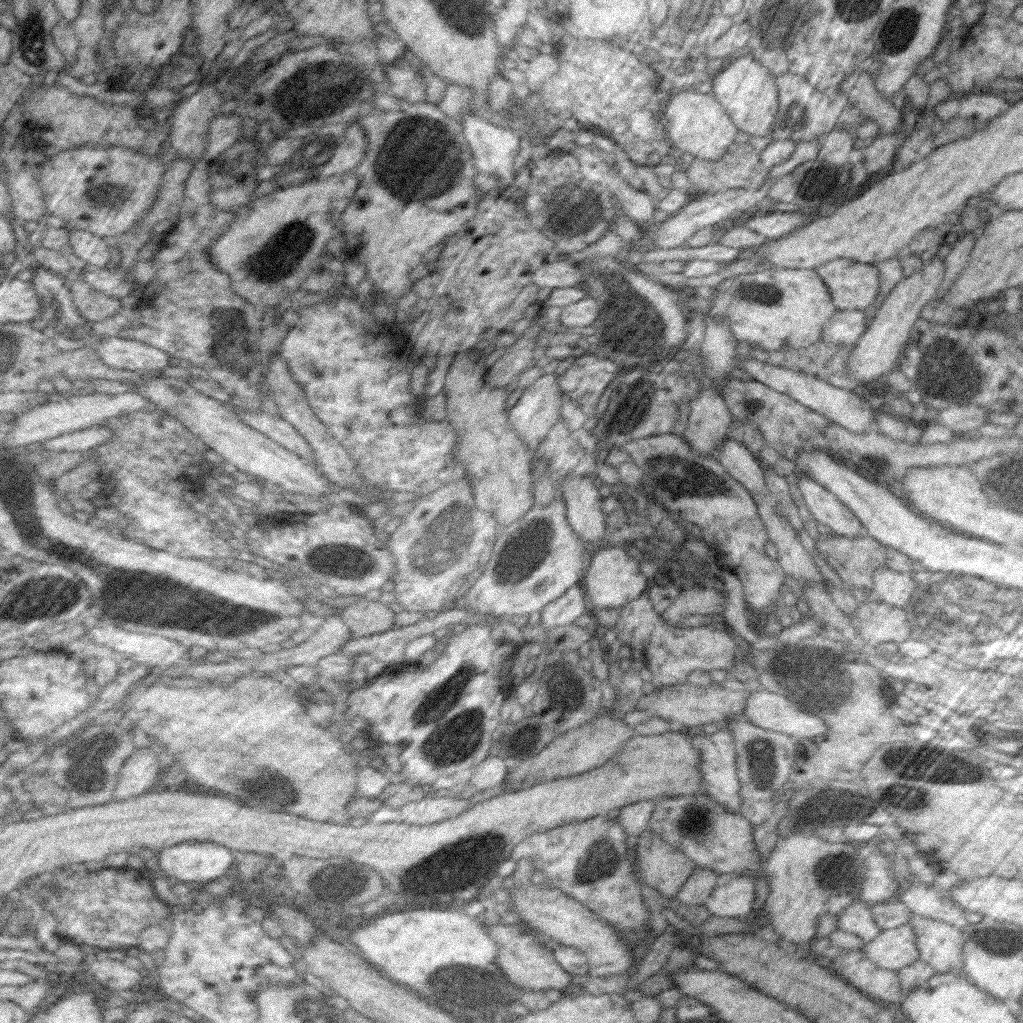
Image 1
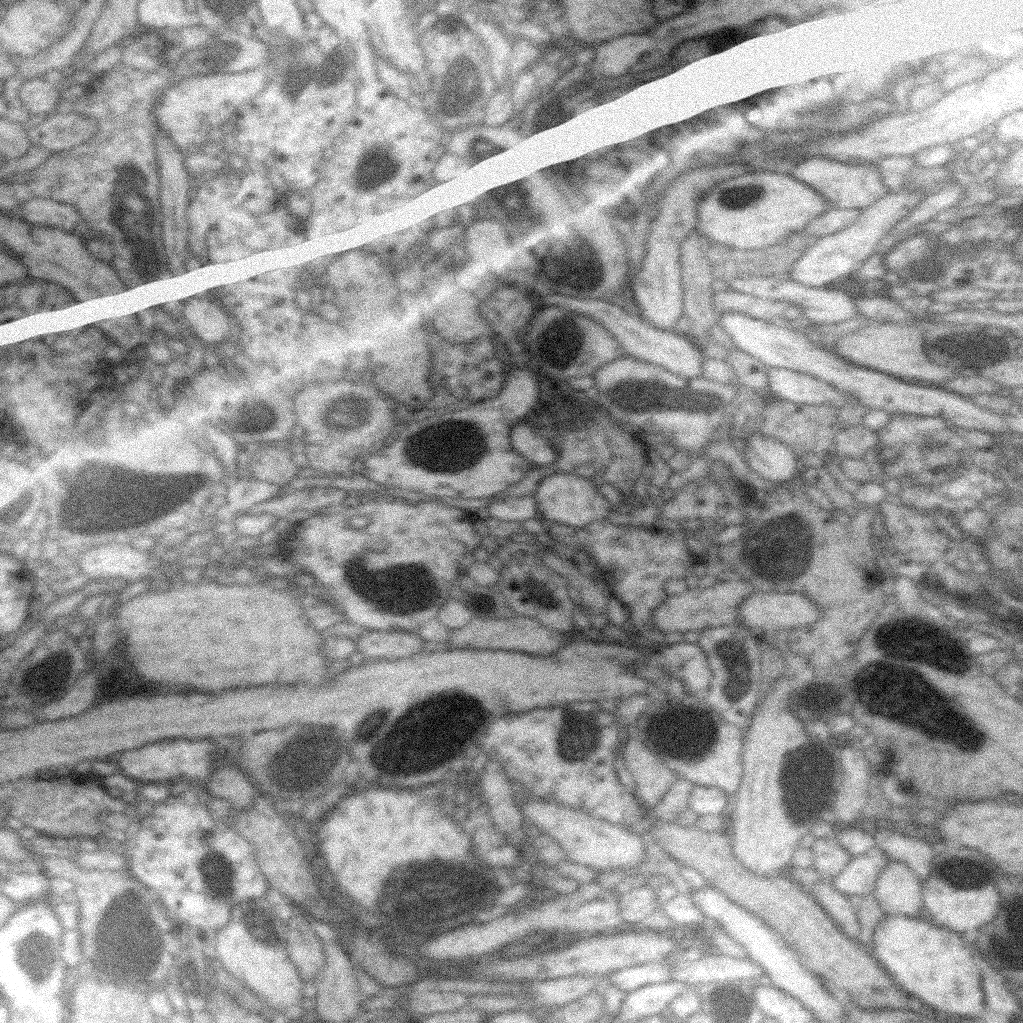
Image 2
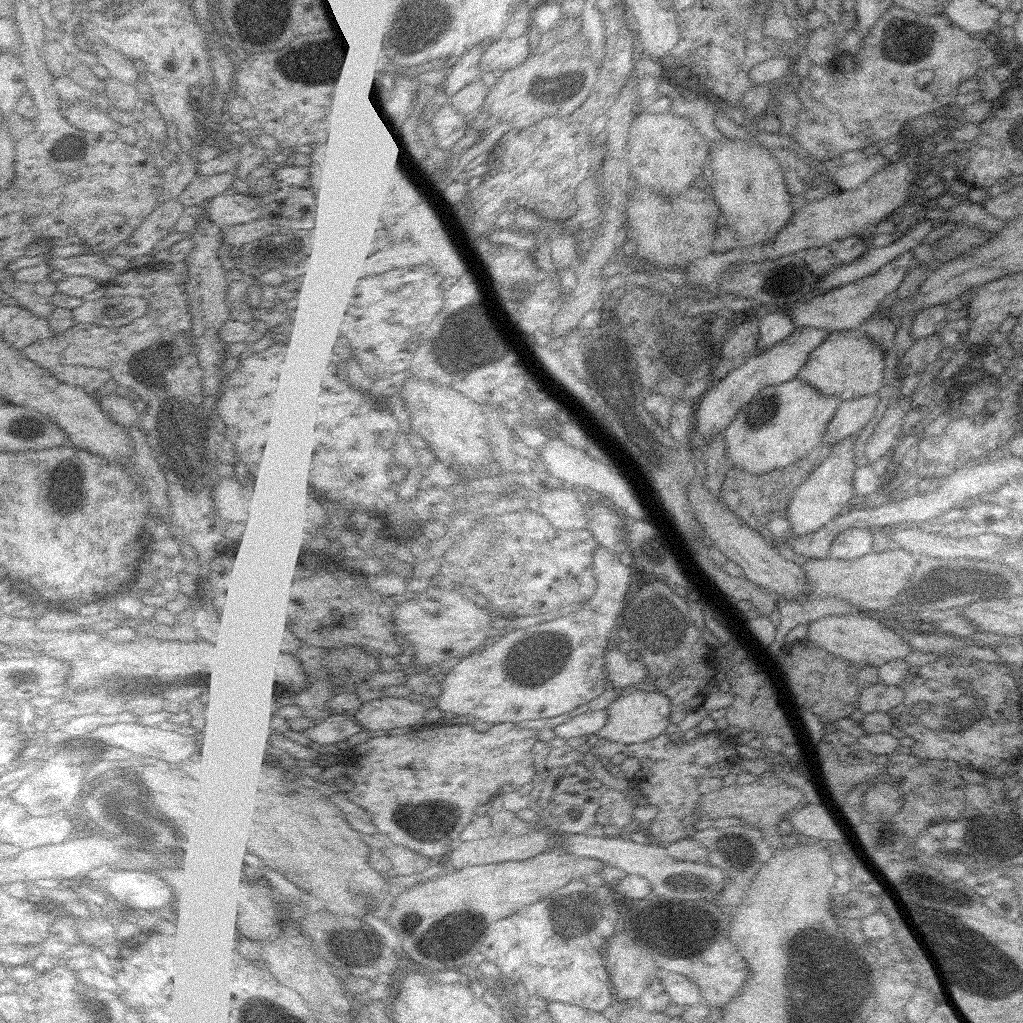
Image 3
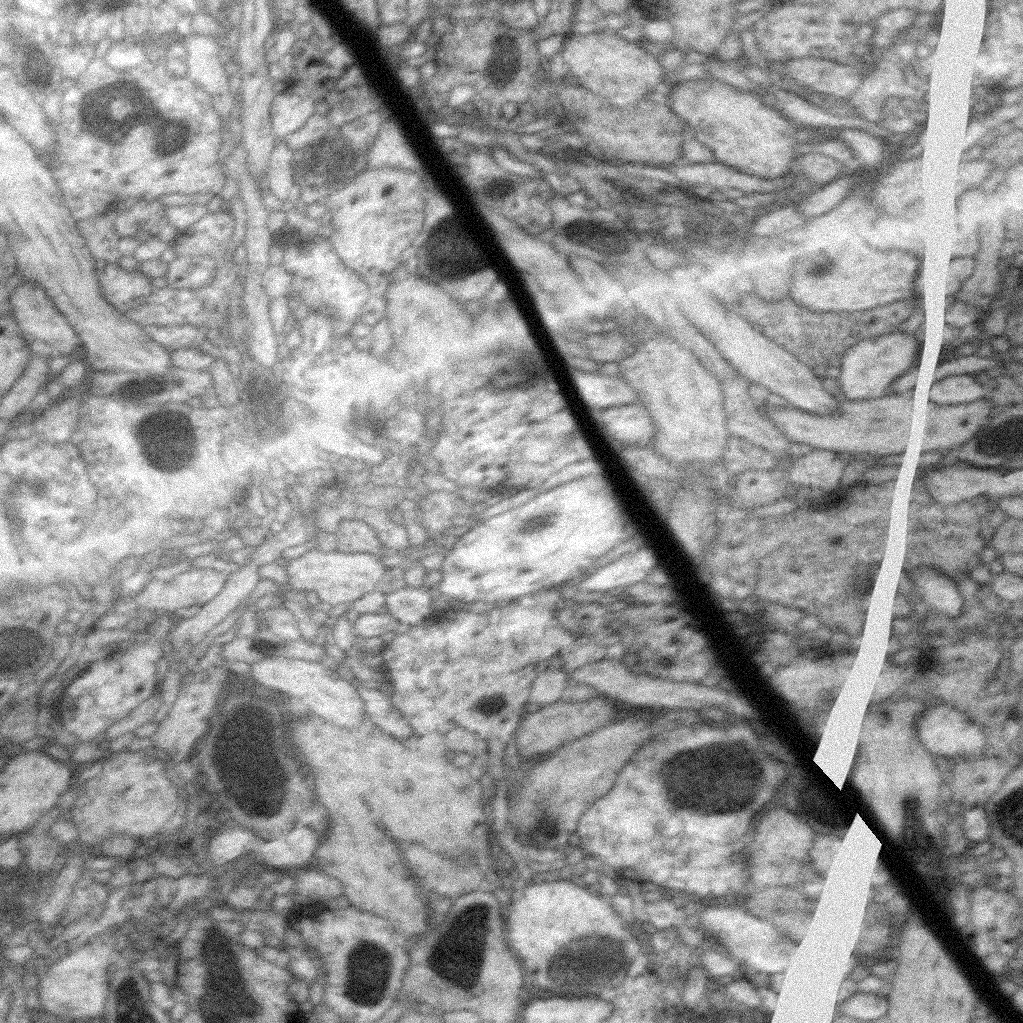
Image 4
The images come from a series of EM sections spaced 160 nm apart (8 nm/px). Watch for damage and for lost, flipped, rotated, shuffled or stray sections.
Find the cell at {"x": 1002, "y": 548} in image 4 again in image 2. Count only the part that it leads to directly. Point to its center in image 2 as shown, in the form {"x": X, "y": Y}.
{"x": 851, "y": 444}

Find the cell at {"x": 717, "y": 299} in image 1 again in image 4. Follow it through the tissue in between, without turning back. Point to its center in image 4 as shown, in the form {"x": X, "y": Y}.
{"x": 855, "y": 279}

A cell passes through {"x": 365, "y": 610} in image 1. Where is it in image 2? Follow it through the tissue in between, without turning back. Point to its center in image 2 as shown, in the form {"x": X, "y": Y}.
{"x": 273, "y": 466}

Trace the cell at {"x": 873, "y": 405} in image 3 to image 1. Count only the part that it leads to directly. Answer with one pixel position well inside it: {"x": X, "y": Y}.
{"x": 844, "y": 329}

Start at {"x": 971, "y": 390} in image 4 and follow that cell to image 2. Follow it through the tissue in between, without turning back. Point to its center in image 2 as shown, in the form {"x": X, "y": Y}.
{"x": 825, "y": 306}

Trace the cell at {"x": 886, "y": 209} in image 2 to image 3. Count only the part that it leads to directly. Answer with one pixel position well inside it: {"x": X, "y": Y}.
{"x": 822, "y": 499}

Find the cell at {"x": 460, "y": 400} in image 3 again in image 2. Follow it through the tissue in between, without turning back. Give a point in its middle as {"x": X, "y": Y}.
{"x": 364, "y": 290}

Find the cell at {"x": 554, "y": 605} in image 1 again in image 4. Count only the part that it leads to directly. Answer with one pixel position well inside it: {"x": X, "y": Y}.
{"x": 633, "y": 568}

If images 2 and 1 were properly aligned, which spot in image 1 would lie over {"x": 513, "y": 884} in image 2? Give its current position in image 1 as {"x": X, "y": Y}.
{"x": 552, "y": 991}

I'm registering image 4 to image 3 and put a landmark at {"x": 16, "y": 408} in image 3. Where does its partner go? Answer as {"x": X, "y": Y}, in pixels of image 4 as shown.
{"x": 113, "y": 372}

